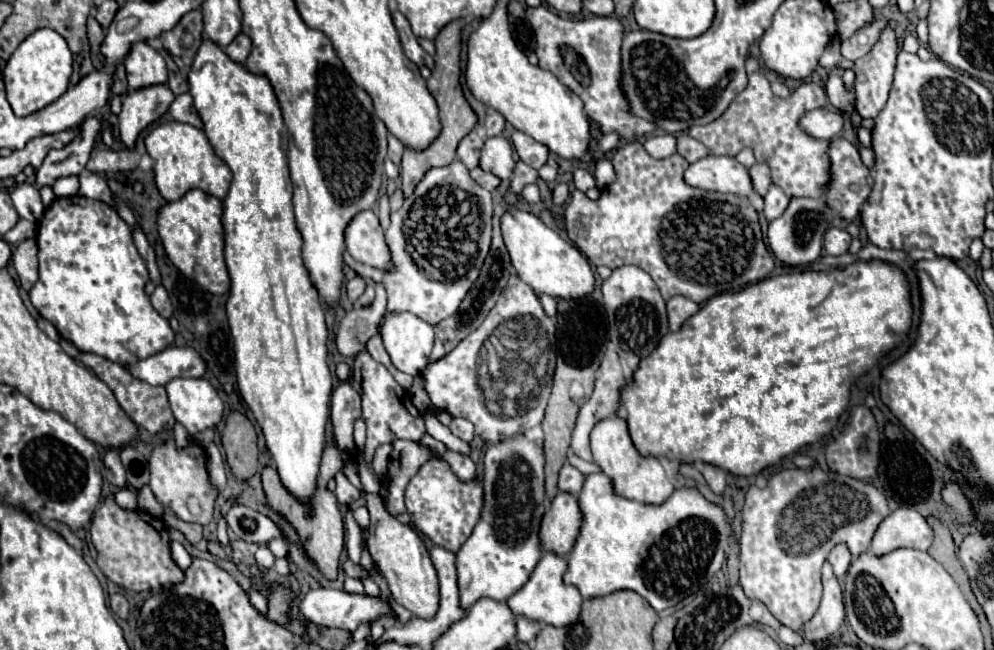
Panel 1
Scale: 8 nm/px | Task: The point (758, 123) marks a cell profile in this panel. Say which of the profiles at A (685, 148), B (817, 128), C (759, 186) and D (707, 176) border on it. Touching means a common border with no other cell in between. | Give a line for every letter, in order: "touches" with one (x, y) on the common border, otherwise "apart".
A: touches (699, 142)
B: touches (803, 129)
C: touches (769, 169)
D: touches (721, 155)

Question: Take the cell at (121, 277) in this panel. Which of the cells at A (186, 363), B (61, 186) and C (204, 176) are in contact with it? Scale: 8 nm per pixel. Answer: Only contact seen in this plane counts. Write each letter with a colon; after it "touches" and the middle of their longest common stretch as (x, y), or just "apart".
A: touches (147, 356)
B: touches (66, 196)
C: apart

